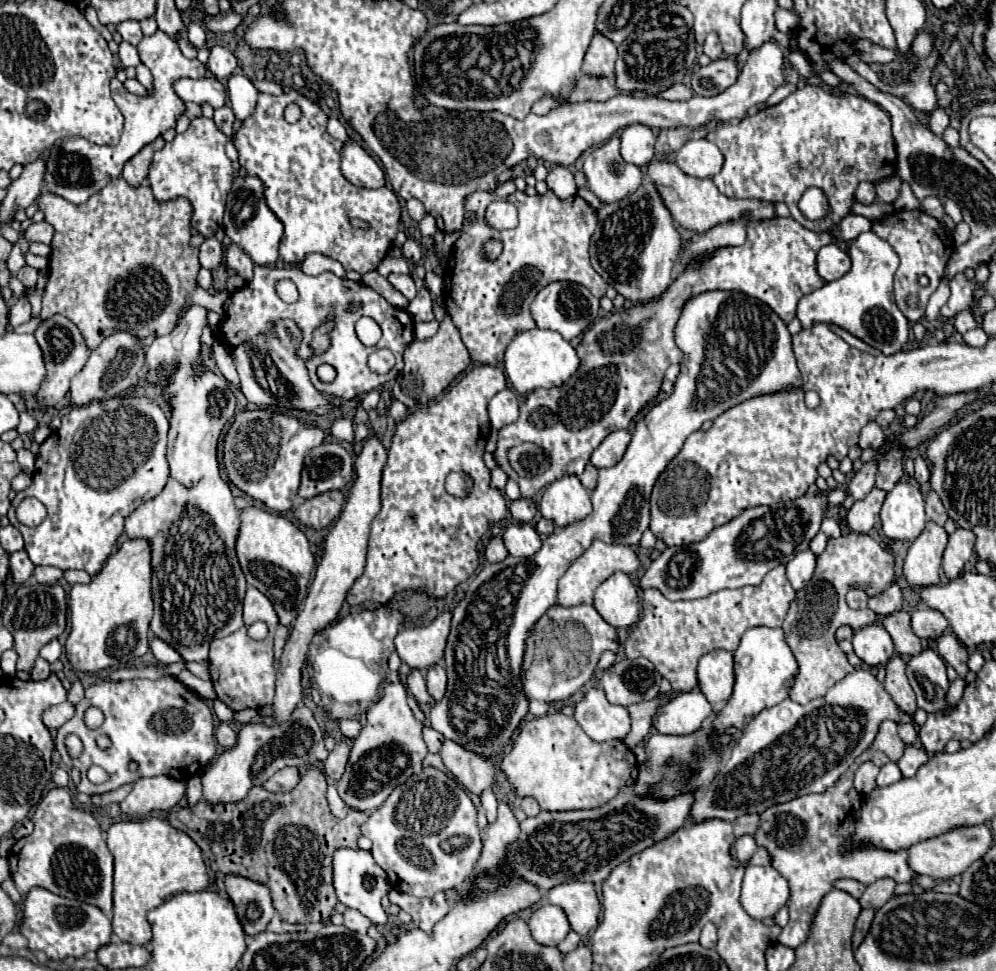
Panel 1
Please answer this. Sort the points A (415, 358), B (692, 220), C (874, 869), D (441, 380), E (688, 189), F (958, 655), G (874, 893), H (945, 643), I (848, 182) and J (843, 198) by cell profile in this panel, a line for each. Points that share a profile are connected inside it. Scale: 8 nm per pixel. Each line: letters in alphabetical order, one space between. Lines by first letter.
A D
B E
C
F H
G
I J

